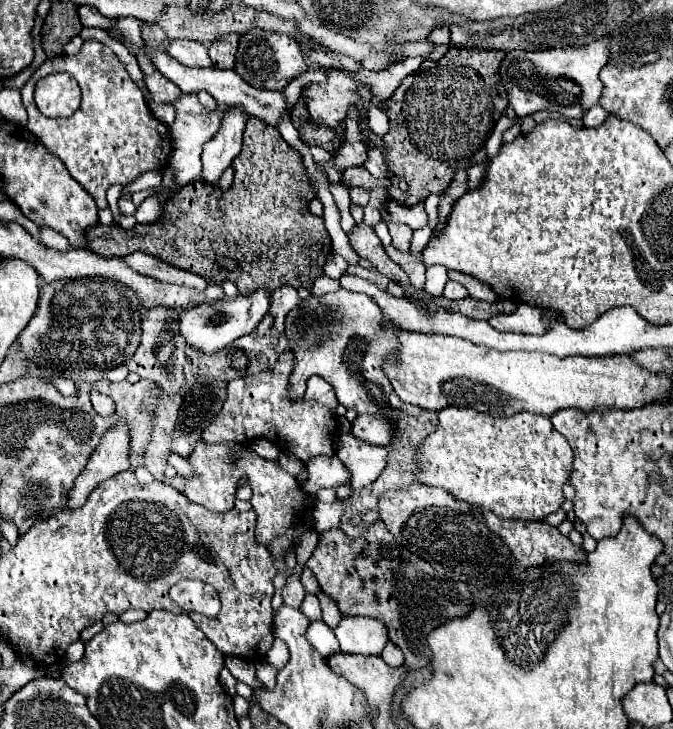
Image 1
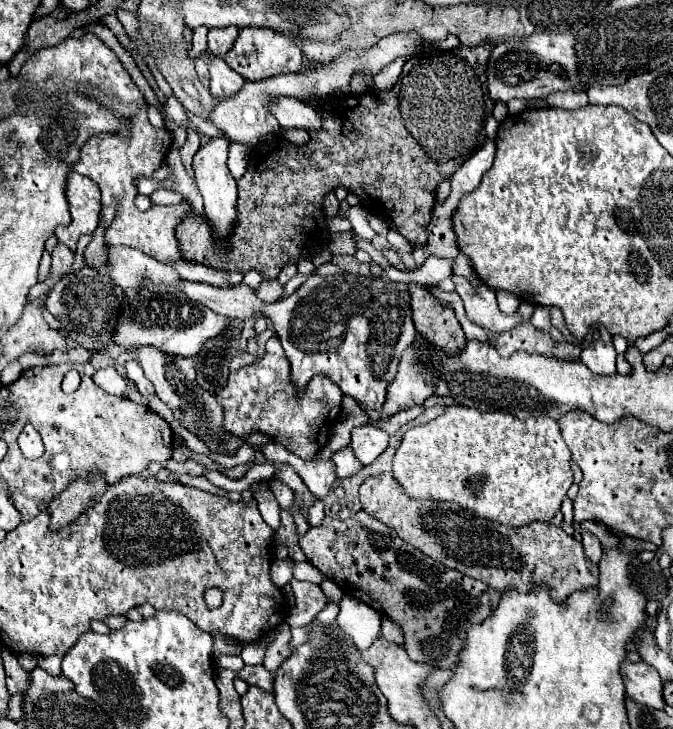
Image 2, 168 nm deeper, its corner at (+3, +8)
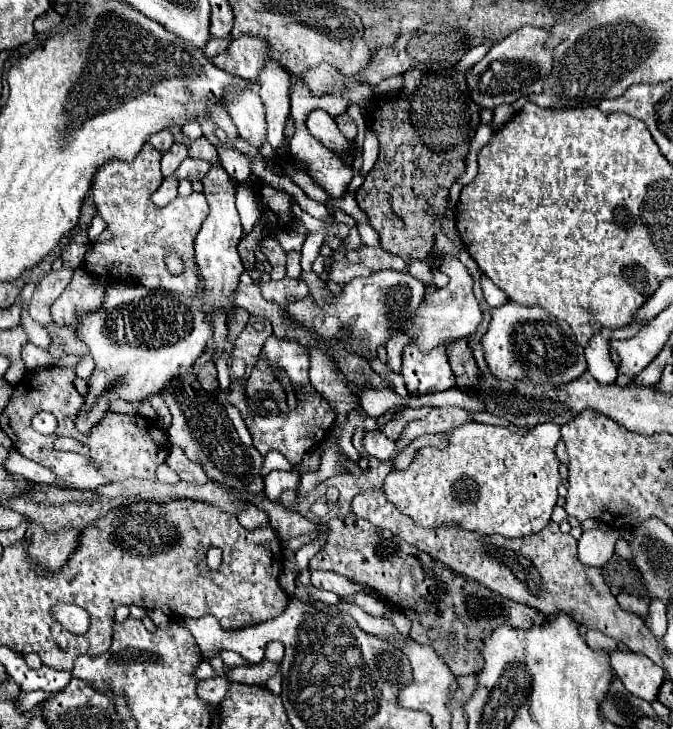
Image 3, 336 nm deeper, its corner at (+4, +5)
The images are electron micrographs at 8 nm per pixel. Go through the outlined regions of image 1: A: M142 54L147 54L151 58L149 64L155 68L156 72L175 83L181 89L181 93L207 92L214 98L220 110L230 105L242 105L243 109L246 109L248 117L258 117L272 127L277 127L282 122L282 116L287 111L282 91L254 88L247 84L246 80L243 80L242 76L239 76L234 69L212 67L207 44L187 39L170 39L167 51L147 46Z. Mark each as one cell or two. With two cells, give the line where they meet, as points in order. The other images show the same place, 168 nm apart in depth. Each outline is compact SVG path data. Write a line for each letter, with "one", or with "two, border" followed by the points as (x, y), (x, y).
A: two, border (165, 51), (189, 67), (211, 67)

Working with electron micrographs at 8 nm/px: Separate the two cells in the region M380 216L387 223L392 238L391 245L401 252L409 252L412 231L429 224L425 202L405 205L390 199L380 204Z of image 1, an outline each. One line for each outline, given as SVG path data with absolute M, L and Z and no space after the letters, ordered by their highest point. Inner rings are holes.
M390 199L380 204L380 216L382 221L394 222L394 224L406 224L411 231L426 227L429 224L425 202L415 205L405 205L398 200Z
M386 222L389 235L392 238L391 245L401 252L409 252L412 242L412 231L406 224L394 224L394 222Z

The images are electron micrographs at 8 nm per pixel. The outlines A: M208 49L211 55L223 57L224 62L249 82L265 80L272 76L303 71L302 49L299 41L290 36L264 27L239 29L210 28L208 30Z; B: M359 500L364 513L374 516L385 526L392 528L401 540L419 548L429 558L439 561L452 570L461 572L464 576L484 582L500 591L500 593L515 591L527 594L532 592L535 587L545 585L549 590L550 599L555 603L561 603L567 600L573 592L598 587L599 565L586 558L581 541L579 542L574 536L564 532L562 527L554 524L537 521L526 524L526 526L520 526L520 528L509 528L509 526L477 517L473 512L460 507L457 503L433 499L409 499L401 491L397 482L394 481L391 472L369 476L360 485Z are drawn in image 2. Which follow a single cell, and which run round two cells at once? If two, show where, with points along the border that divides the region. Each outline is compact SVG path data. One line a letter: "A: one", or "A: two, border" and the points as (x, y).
A: two, border (240, 29), (233, 43), (223, 57)
B: one

